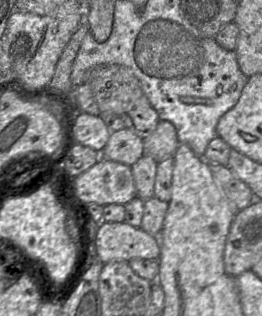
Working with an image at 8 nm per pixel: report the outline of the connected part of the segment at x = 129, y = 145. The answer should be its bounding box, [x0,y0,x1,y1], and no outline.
[101,128,144,166]

